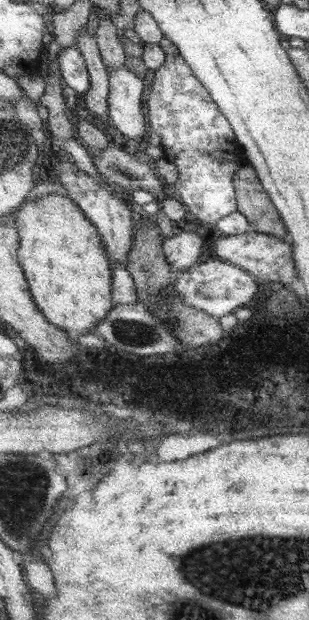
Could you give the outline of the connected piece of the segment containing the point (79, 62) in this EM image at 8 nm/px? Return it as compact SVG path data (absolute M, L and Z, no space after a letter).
M64 48L58 52L60 74L76 93L85 94L91 88L90 74L81 49Z

